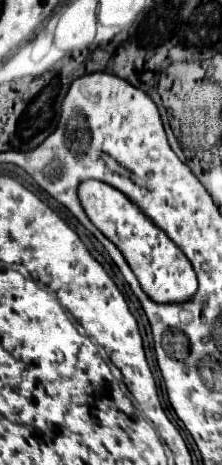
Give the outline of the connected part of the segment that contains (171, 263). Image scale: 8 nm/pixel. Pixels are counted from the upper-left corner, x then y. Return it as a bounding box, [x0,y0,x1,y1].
[78,180,198,304]

